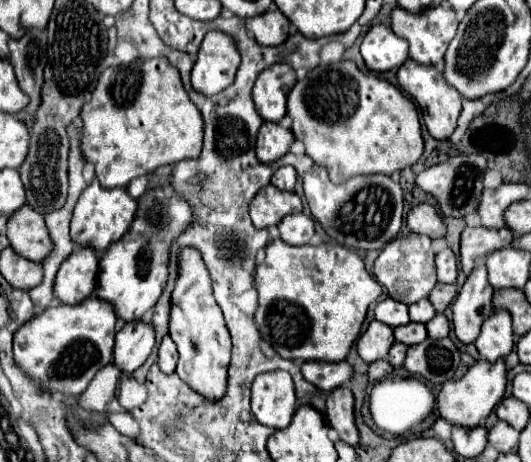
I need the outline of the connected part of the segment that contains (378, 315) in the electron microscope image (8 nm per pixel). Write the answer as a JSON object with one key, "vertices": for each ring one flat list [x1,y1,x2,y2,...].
{"vertices":[[386,298,382,302,376,304,374,308,374,318,388,324,390,328,396,328,396,326,404,326,410,322,408,318,408,306,404,306,402,302,396,302,392,298]]}

